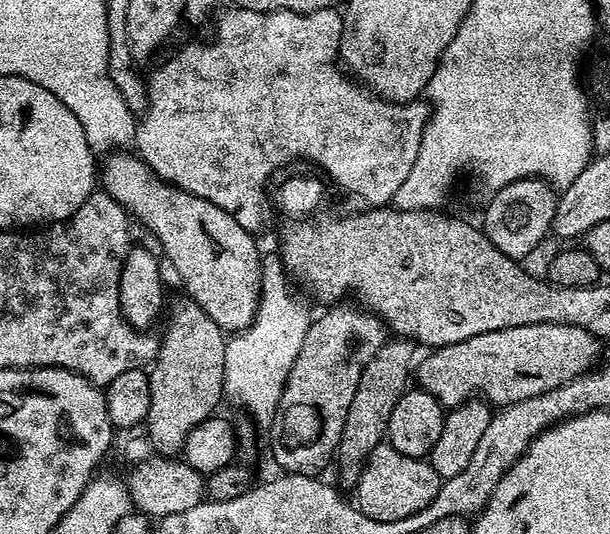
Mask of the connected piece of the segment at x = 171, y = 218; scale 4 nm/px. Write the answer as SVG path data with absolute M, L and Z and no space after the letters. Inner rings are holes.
M111 153L101 163L101 187L108 195L116 199L136 220L147 226L146 230L157 237L163 246L162 254L167 255L173 270L179 274L183 282L186 298L193 300L224 333L243 331L253 321L259 304L259 289L261 285L261 273L263 272L263 261L261 250L255 244L256 236L250 231L241 229L237 225L235 216L225 213L223 209L217 209L211 201L205 201L193 193L183 191L167 183L164 179L152 171L148 163L144 163L138 154L123 155L127 153Z

